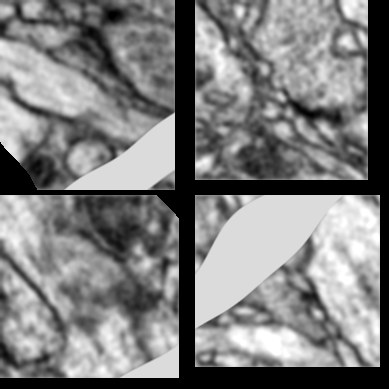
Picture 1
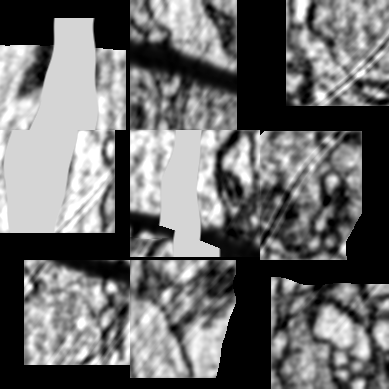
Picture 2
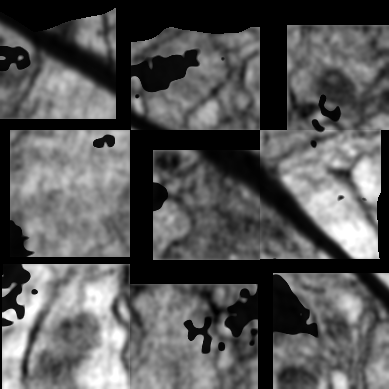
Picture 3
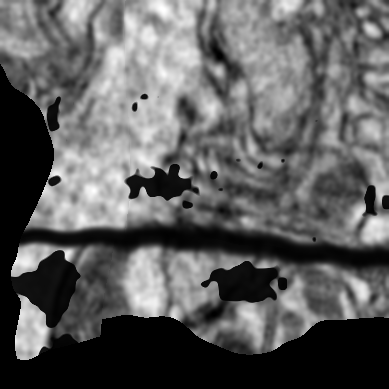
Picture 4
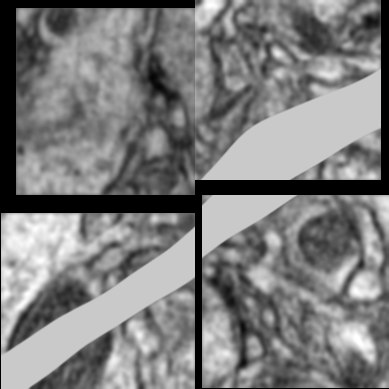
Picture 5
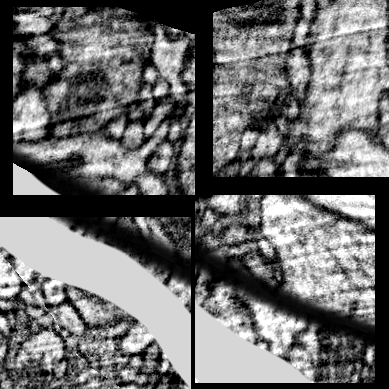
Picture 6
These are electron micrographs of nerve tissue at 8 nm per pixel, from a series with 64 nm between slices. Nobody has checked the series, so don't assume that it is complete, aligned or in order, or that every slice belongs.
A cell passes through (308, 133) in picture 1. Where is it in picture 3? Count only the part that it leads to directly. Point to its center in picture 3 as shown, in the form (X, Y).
(219, 298)

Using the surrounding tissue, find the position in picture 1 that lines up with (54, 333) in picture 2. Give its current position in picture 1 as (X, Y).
(298, 24)

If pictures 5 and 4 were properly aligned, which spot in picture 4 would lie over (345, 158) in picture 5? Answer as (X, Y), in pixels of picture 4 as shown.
(367, 107)

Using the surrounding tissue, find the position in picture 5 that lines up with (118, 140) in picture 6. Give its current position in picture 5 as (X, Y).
(271, 62)

